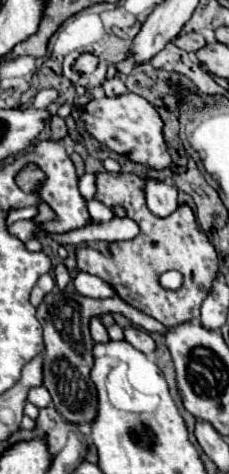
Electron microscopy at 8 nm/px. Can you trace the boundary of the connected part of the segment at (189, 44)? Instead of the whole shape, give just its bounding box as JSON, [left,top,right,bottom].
[174,33,206,53]

